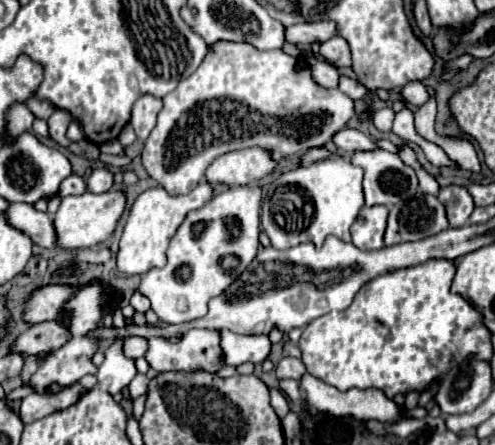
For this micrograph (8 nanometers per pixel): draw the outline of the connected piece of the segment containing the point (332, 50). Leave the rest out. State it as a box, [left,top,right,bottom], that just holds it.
[319,36,351,66]

